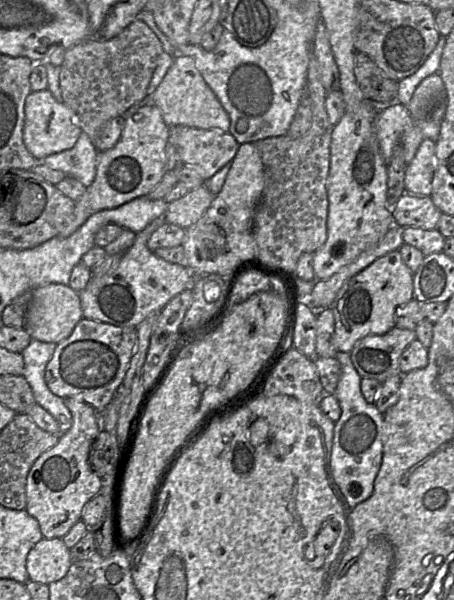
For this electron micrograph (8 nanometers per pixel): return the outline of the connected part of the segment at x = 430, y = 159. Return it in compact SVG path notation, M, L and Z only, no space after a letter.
M424 139L405 171L405 192L419 196L430 196L435 172L436 142Z

